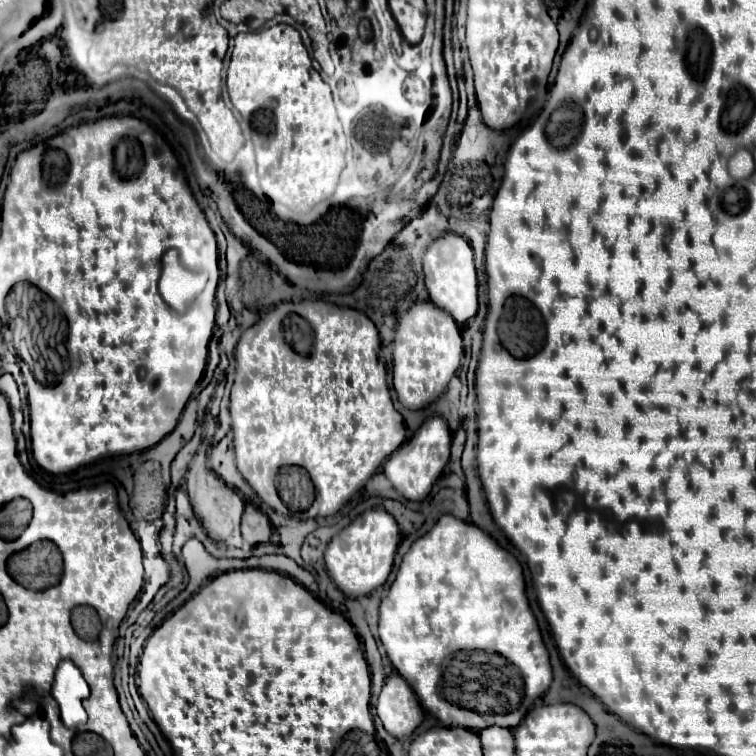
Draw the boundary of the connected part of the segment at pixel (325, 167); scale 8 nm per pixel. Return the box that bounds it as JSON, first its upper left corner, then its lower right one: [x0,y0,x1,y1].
[227,24,347,212]

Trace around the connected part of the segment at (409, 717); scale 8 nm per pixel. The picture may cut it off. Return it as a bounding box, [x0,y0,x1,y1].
[377,674,423,738]

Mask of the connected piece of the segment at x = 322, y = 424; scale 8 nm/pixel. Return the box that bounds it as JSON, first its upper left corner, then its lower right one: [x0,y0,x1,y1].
[229,300,407,518]

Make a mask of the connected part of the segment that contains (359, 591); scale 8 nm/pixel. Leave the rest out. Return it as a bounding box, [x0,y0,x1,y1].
[325,508,399,596]

